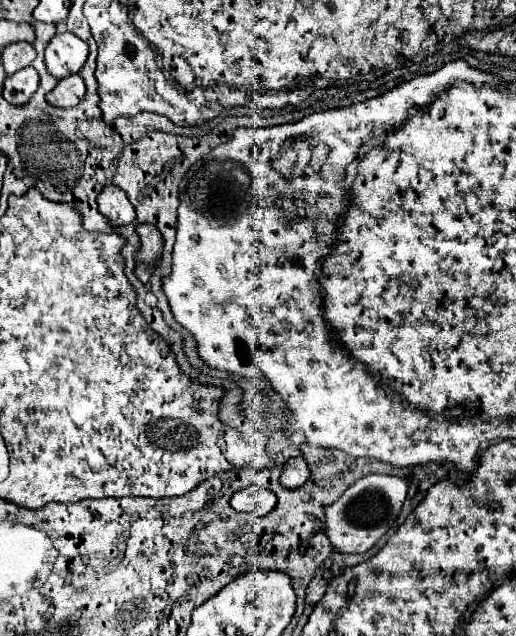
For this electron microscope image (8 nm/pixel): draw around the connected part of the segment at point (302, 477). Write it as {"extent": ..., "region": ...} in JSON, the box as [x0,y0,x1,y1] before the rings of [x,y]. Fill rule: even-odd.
{"extent":[280,458,310,490],"region":[[[290,458],[280,476],[280,484],[288,490],[300,488],[310,478],[310,468],[304,458]]]}

